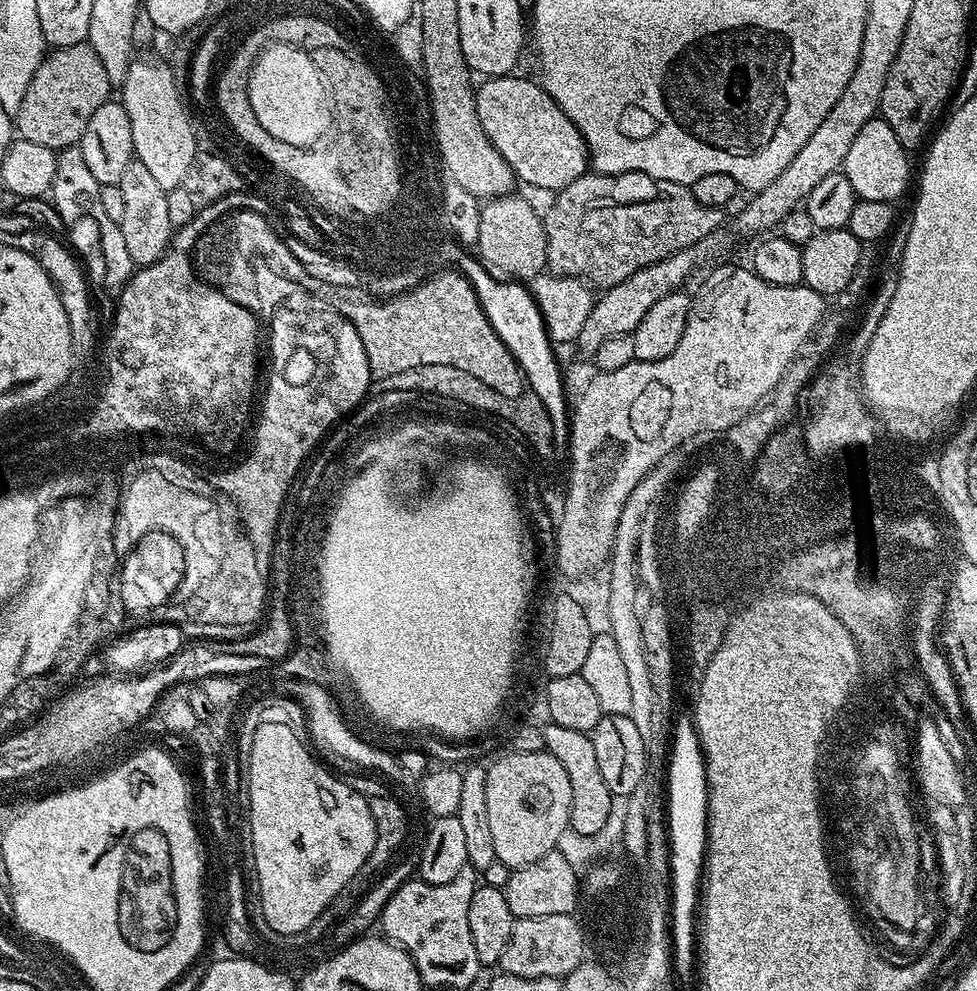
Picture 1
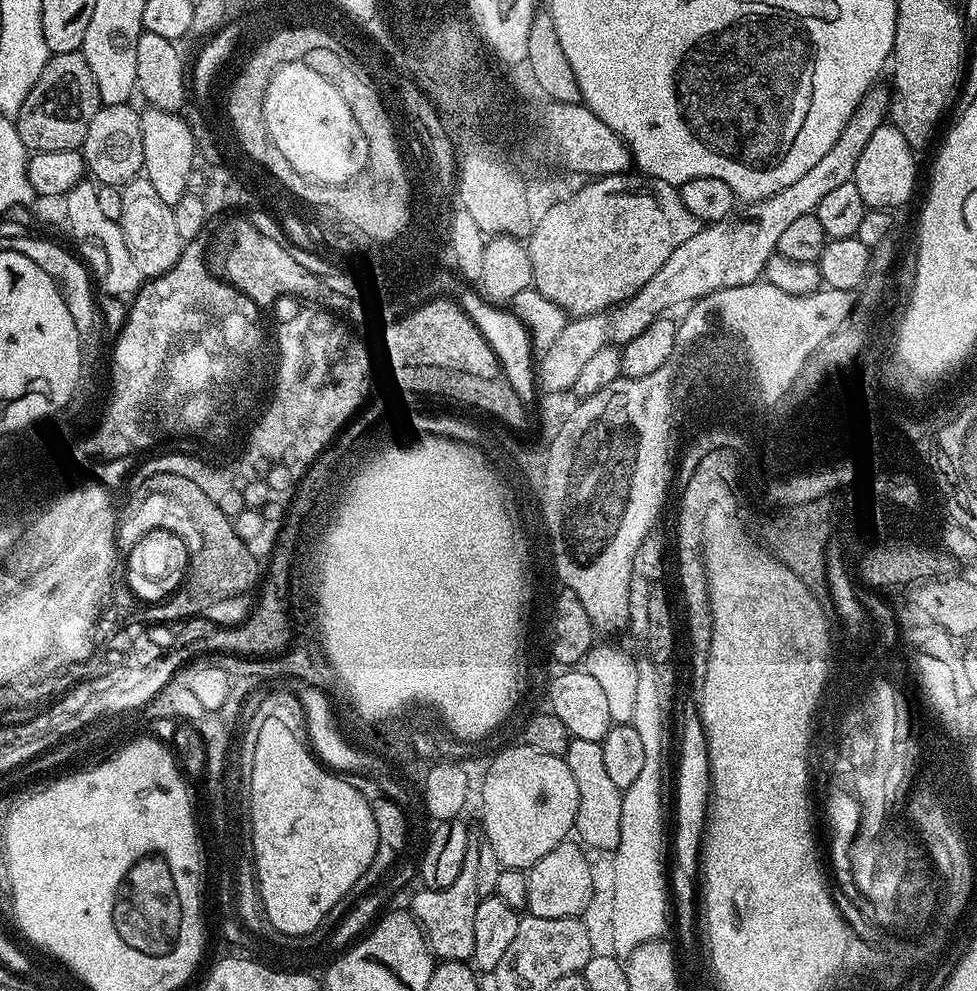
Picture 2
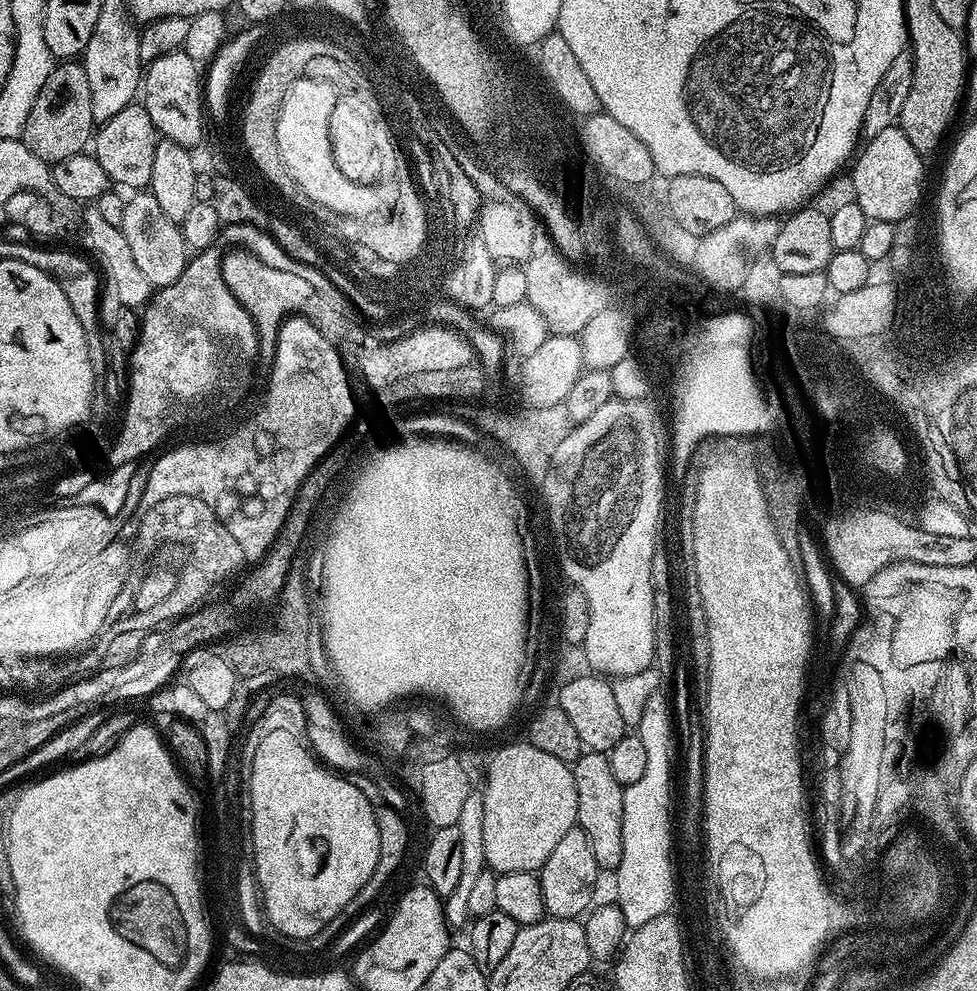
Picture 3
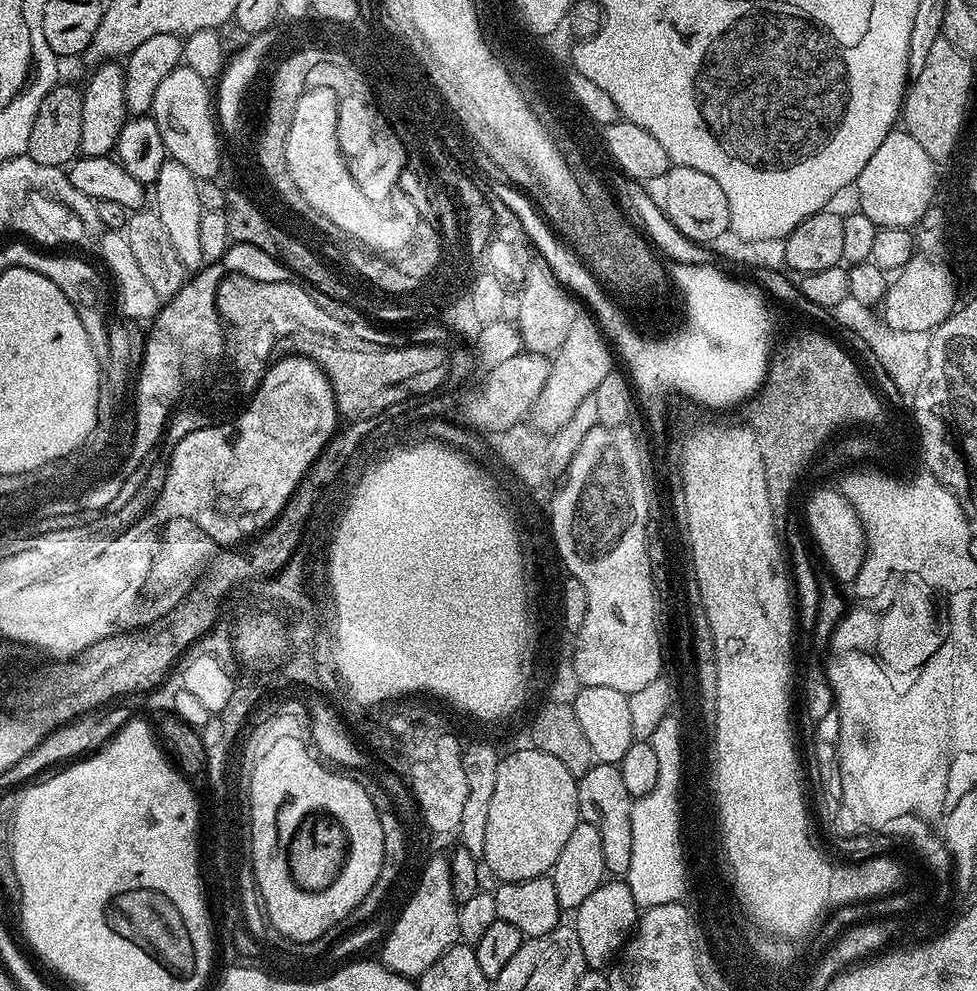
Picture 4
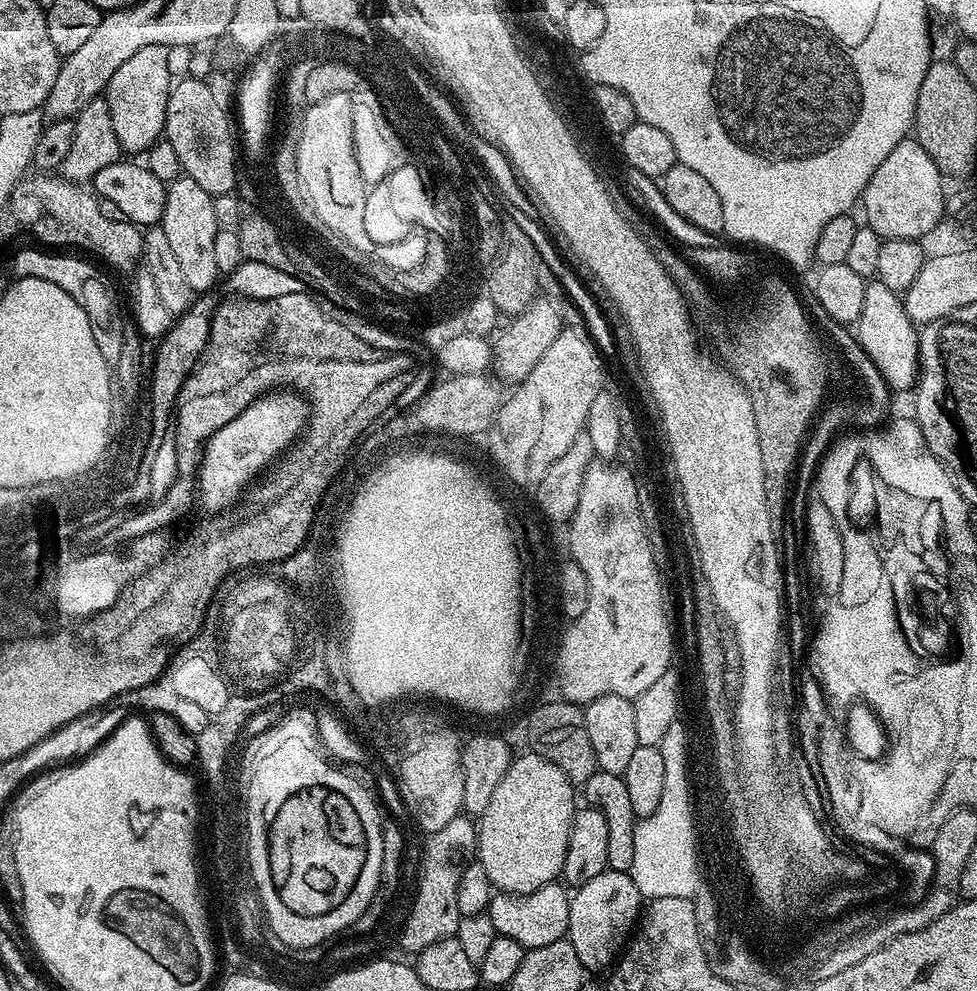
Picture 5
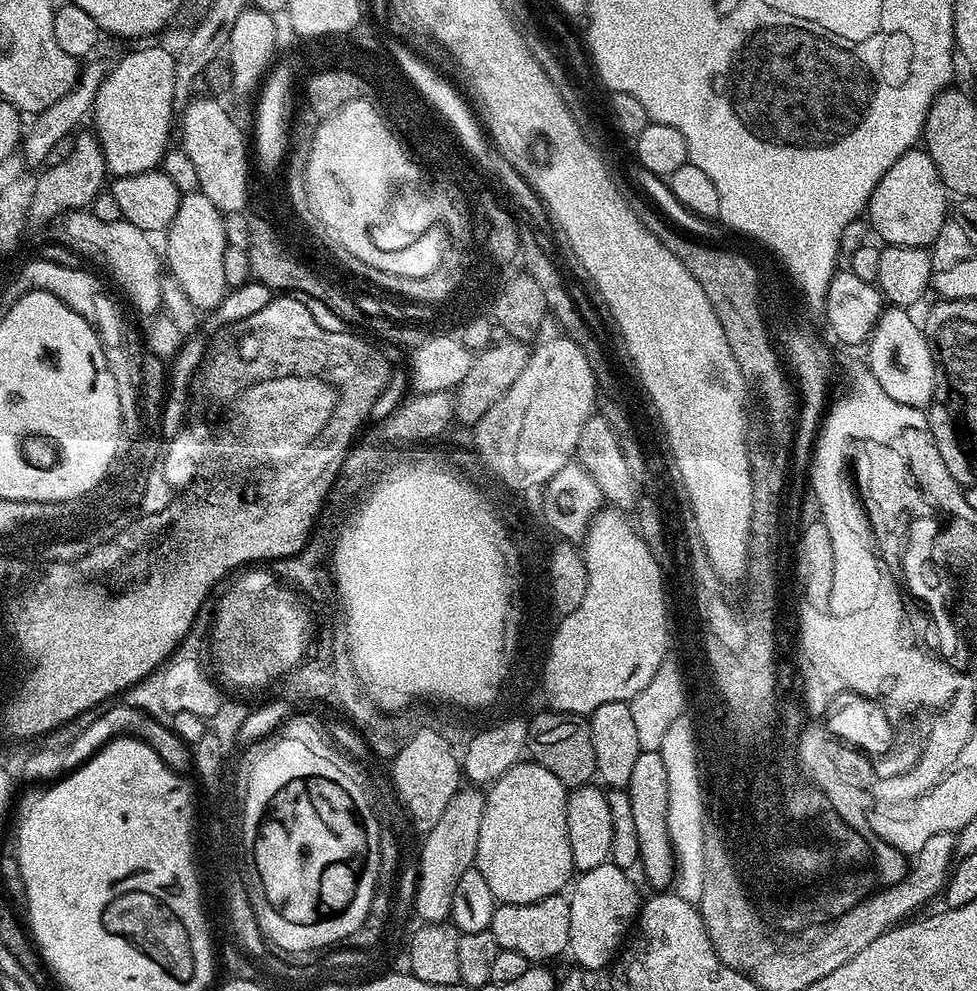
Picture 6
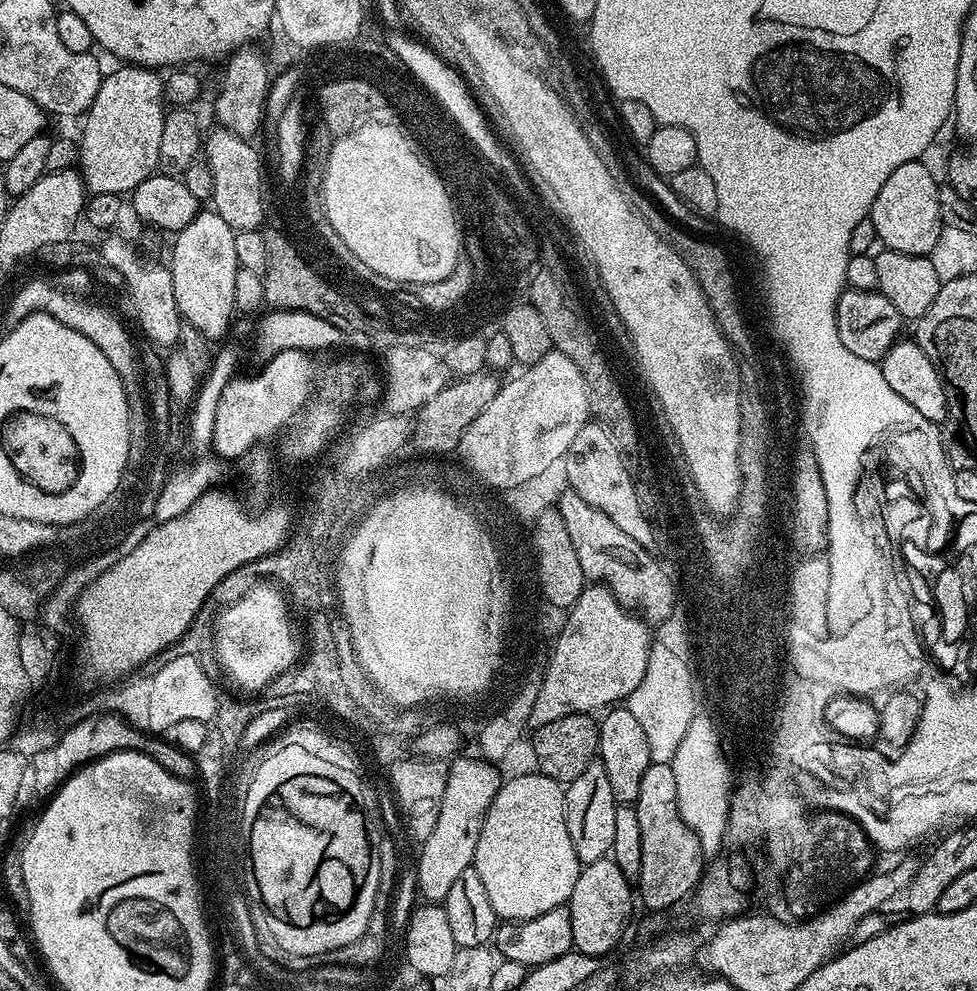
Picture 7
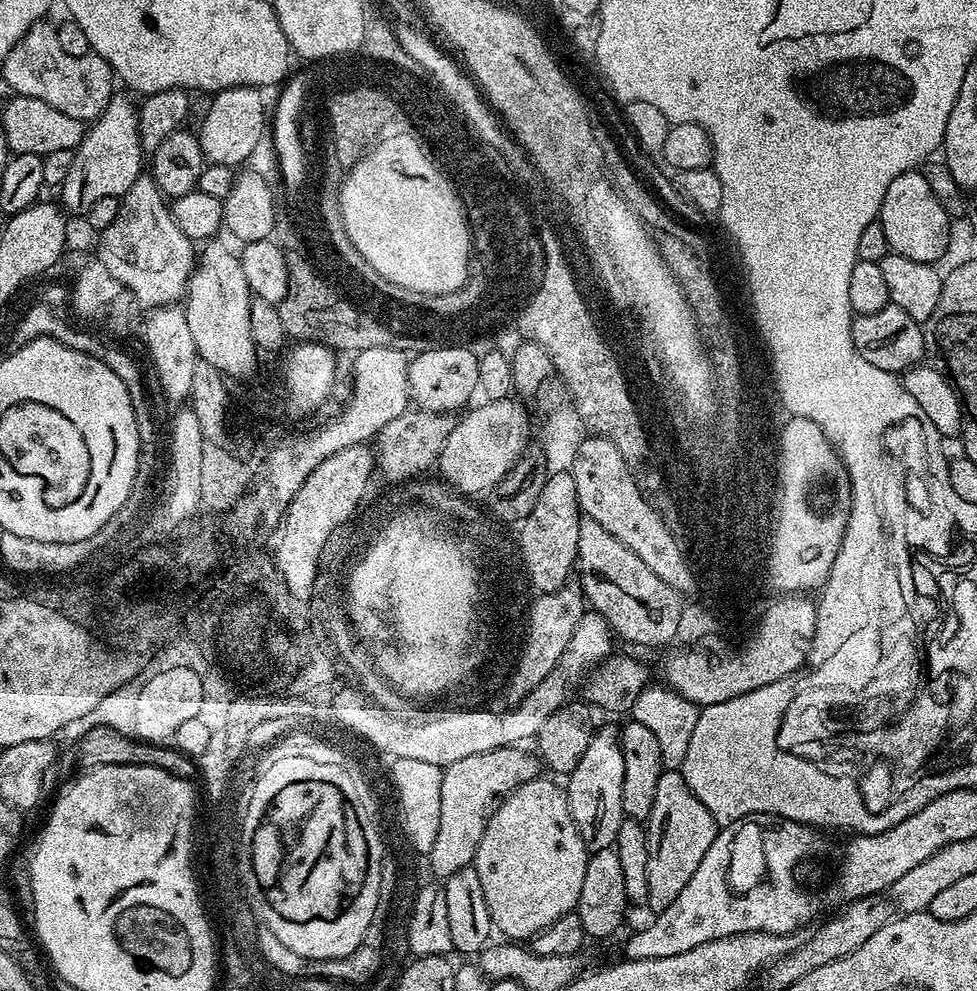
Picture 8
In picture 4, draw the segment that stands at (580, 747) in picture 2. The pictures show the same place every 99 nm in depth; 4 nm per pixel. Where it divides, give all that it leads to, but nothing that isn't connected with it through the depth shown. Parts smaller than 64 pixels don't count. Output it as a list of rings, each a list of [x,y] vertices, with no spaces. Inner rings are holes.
[[[593,763],[586,774],[578,777],[578,810],[583,823],[594,826],[602,837],[602,855],[606,862],[606,873],[612,878],[627,877],[630,870],[630,858],[634,854],[634,830],[630,830],[632,821],[632,802],[634,797],[626,785],[619,767],[614,764]]]

